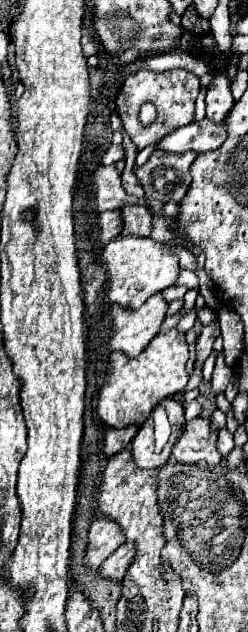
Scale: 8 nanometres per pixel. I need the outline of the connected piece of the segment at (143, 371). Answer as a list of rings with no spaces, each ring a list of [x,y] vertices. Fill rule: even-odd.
[[[176,328],[168,330],[166,334],[156,334],[136,358],[126,358],[124,354],[112,352],[104,370],[104,384],[98,394],[98,416],[114,428],[126,428],[130,424],[142,426],[142,422],[150,418],[150,410],[158,402],[184,392],[188,384],[188,372],[184,368],[186,362],[188,344],[184,340],[184,334]]]

